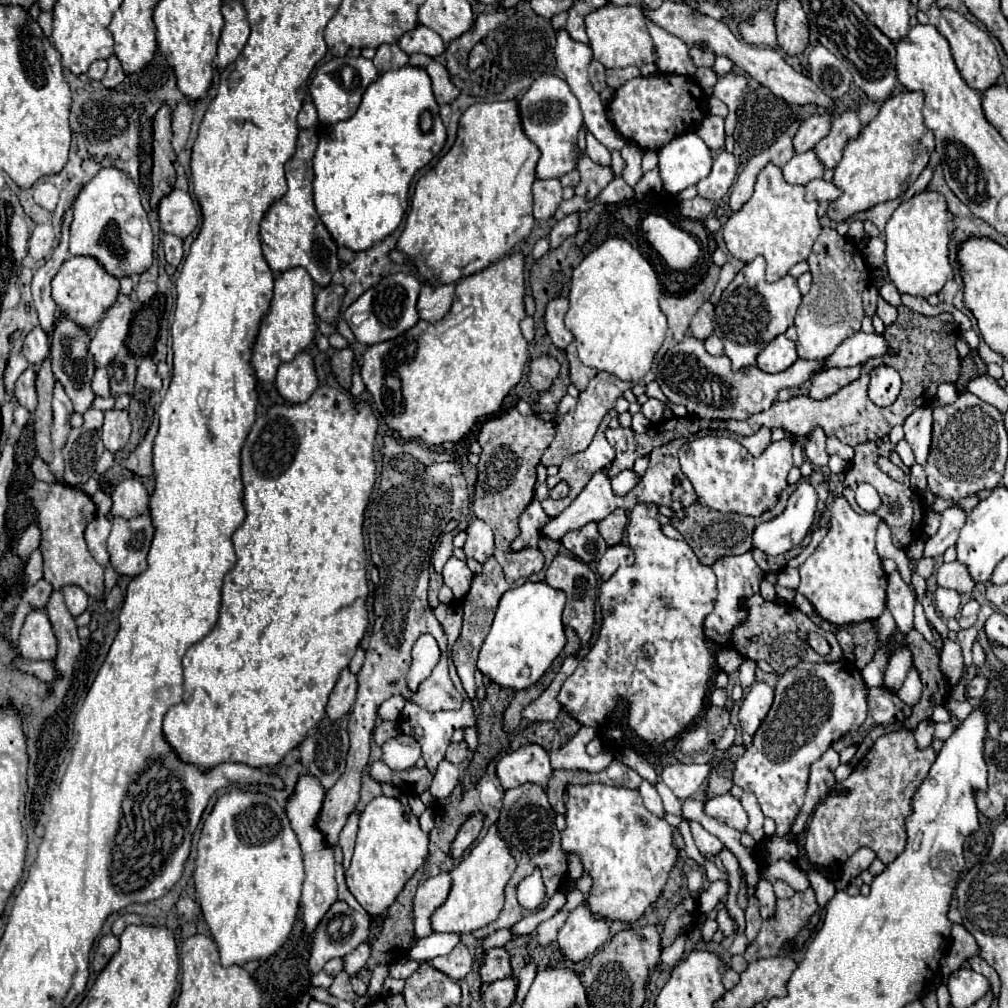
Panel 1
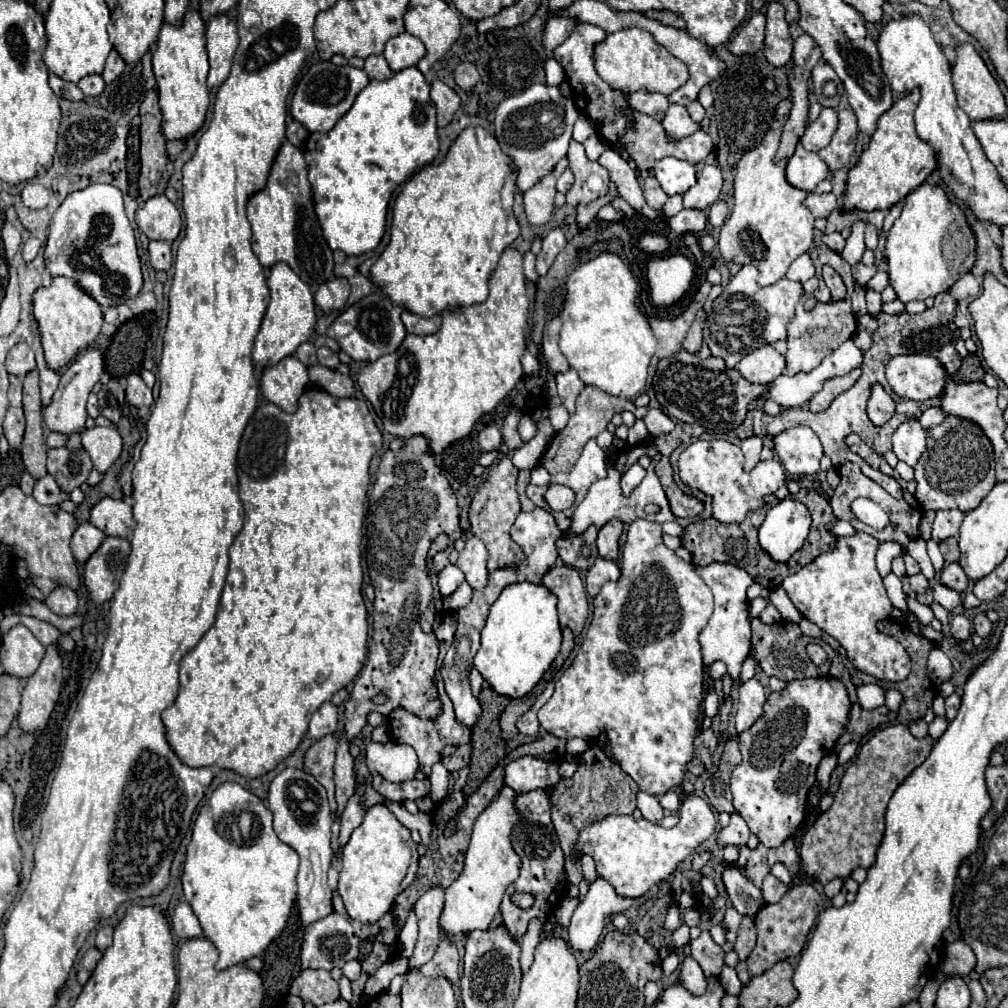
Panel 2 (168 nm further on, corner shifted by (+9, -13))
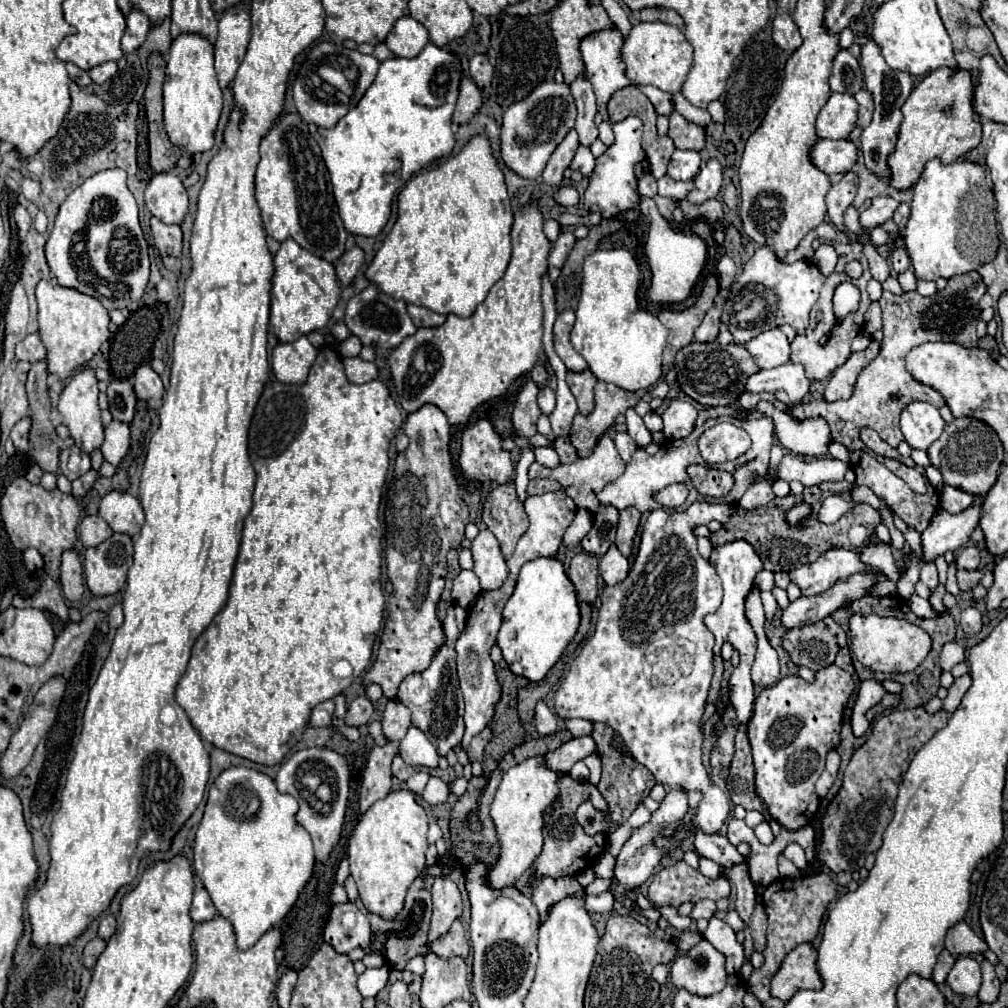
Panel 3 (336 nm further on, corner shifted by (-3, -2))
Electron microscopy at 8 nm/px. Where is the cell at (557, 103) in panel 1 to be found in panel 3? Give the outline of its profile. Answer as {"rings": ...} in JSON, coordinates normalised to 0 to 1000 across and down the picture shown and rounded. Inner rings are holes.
{"rings":[[[538,81],[524,93],[520,99],[510,101],[500,111],[500,123],[496,133],[496,155],[506,169],[510,169],[518,177],[534,177],[554,147],[554,143],[562,137],[562,133],[569,127],[573,109],[569,95],[563,83],[556,81]]]}

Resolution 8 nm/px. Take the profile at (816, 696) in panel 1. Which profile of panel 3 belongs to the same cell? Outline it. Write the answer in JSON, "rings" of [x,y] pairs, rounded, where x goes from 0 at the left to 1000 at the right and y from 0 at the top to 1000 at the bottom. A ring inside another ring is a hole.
{"rings":[[[825,659],[821,663],[812,665],[808,677],[800,677],[792,671],[776,673],[770,681],[758,683],[748,696],[748,706],[742,716],[742,732],[748,750],[750,788],[756,794],[756,798],[762,802],[764,810],[780,823],[792,823],[800,819],[808,810],[808,806],[812,804],[813,792],[808,786],[808,778],[817,764],[819,748],[827,744],[833,736],[835,706],[845,687],[847,687],[845,671],[835,663],[831,663],[829,659]]]}

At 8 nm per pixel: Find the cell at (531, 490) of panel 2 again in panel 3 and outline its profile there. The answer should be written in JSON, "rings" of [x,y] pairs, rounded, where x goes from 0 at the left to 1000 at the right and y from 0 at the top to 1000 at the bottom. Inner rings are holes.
{"rings":[[[599,431],[593,437],[589,448],[581,456],[569,456],[565,460],[556,460],[554,464],[548,464],[548,466],[542,466],[534,458],[530,458],[526,462],[526,468],[524,470],[526,470],[526,474],[542,474],[544,472],[544,474],[556,478],[558,486],[571,498],[573,504],[581,504],[583,508],[591,508],[591,504],[595,502],[595,498],[591,496],[591,488],[595,488],[595,484],[599,484],[599,480],[607,478],[617,468],[619,468],[619,456],[613,452],[607,435],[603,431]]]}

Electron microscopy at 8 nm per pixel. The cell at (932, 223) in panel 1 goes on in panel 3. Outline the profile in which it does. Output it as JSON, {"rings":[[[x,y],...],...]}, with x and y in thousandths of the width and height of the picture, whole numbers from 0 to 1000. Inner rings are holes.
{"rings":[[[923,159],[907,185],[905,210],[895,232],[909,276],[940,278],[984,260],[992,244],[986,206],[986,192],[978,185],[972,163],[958,159],[933,163]]]}

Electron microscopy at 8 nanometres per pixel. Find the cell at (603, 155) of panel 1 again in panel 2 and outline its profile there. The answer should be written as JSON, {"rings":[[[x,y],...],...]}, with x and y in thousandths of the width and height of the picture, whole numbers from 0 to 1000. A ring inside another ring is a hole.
{"rings":[[[575,114],[573,120],[571,120],[571,124],[569,124],[569,138],[575,140],[575,142],[579,142],[589,130],[591,130],[591,122],[585,116]]]}

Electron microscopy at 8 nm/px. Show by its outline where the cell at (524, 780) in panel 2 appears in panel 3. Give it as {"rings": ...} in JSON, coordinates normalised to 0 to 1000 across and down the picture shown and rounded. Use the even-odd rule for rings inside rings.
{"rings":[[[585,730],[567,732],[565,736],[558,738],[558,740],[552,742],[550,746],[540,748],[538,754],[540,754],[540,760],[542,760],[542,762],[546,762],[546,764],[550,764],[550,766],[562,768],[562,766],[565,766],[565,762],[567,762],[573,754],[581,752],[581,750],[587,748],[589,744],[591,744],[591,740],[589,740],[589,734],[587,734]]]}

